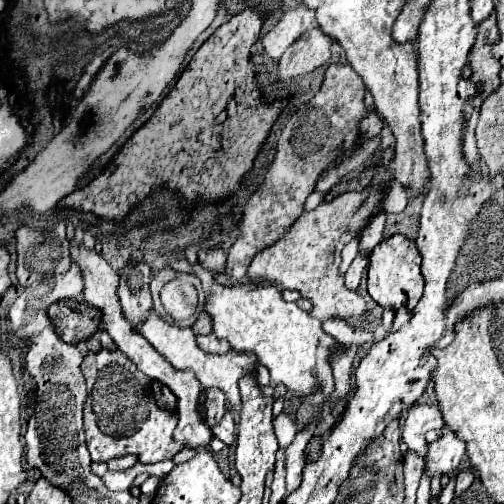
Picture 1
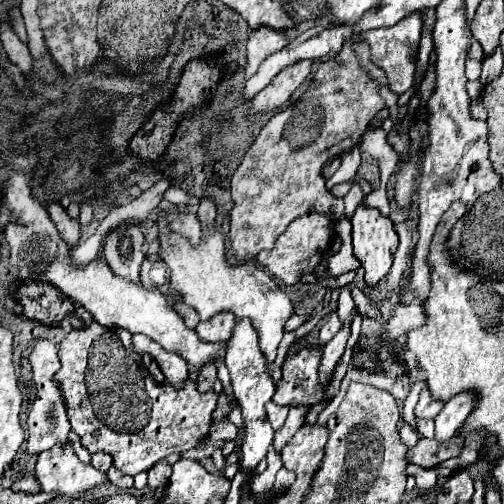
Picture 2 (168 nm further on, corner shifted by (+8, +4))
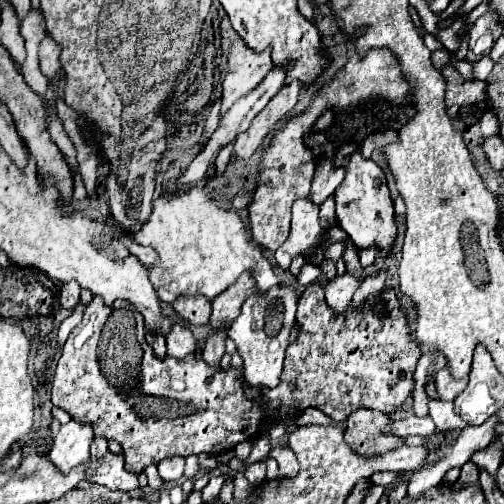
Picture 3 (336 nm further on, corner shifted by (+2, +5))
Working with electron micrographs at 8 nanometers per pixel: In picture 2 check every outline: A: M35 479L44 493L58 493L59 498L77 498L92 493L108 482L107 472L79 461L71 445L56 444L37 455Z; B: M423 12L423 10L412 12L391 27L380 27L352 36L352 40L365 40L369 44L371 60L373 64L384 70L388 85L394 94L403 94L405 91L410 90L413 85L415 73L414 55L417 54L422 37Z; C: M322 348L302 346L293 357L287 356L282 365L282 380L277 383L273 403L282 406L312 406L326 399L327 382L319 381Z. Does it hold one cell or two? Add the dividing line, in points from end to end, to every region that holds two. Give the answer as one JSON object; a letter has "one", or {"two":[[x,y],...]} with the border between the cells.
{"A":"one","B":"one","C":"one"}

